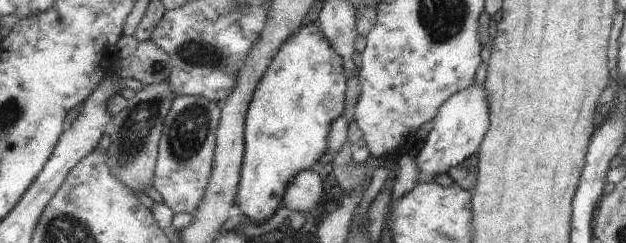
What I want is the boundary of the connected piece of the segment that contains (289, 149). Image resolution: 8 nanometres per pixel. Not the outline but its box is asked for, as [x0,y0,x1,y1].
[236,24,349,224]

